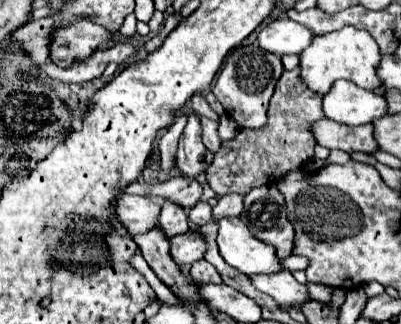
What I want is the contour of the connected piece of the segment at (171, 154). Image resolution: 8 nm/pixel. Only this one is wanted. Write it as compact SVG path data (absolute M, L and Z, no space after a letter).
M182 113L182 115L168 127L168 131L156 141L156 151L158 151L158 157L160 157L160 165L162 165L162 169L164 169L166 173L176 165L178 139L180 139L180 135L182 135L182 131L184 131L186 119L188 119L188 113Z

